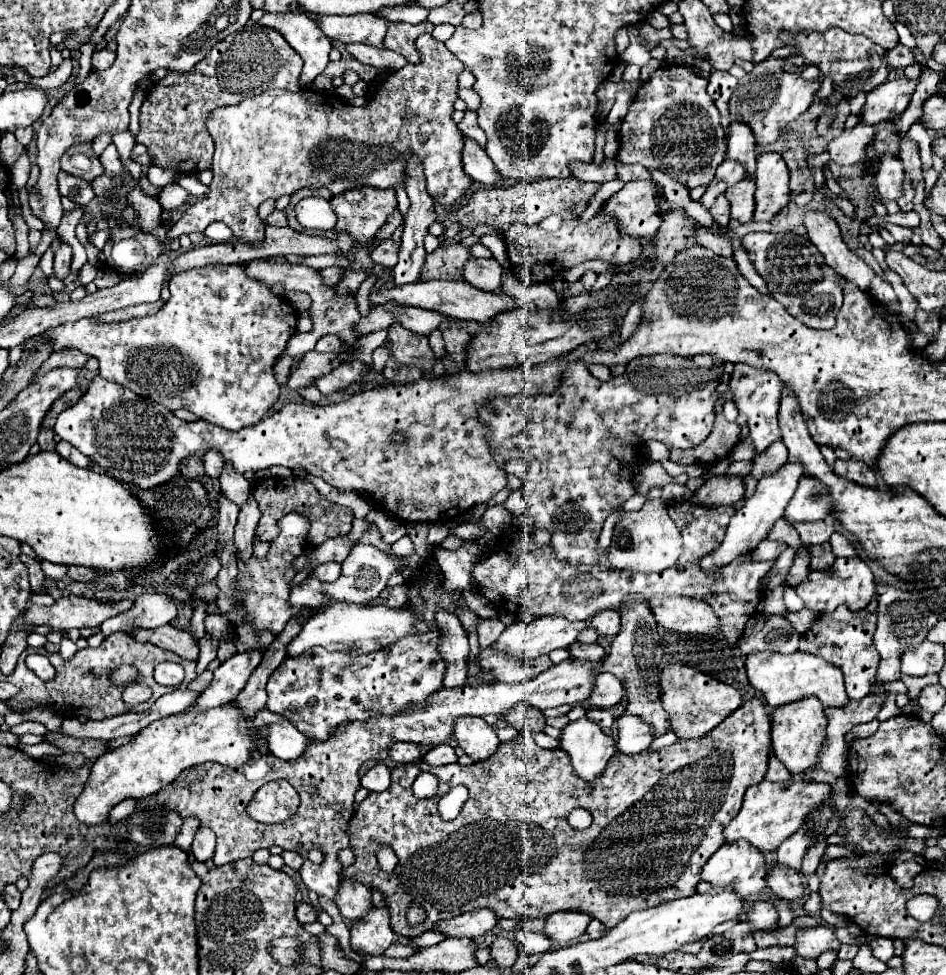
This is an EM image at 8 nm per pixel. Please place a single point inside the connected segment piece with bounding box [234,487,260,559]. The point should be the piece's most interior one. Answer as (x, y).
(249, 516)

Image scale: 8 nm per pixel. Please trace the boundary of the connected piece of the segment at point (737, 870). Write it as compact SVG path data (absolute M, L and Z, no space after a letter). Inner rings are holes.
M746 839L724 843L704 865L702 881L712 883L712 887L734 887L738 895L756 895L766 887L766 861L764 853L754 849Z

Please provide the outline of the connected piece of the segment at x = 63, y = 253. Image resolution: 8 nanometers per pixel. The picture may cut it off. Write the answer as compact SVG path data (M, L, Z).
M60 241L60 247L54 257L54 273L58 279L66 279L70 275L70 259L72 259L72 249L68 243Z

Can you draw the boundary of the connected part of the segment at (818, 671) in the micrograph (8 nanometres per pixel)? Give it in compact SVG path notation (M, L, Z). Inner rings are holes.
M754 651L746 655L746 675L748 683L762 693L766 699L766 705L770 707L782 707L782 703L792 703L794 699L802 699L802 695L816 695L824 707L842 707L850 699L844 691L842 671L834 667L834 663L828 663L826 659L820 659L818 655L810 653L772 653L772 651Z

